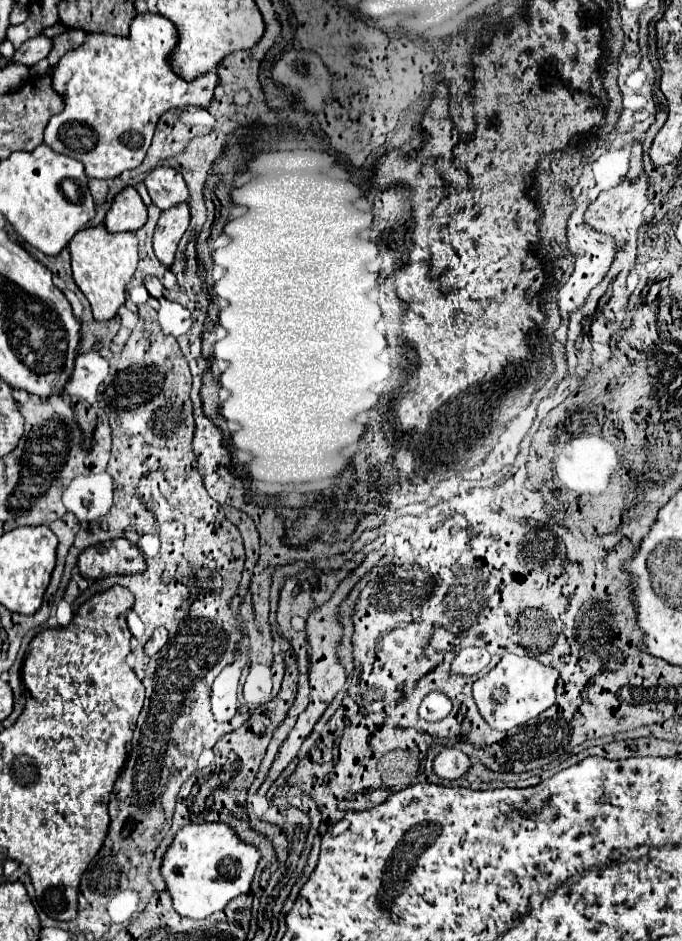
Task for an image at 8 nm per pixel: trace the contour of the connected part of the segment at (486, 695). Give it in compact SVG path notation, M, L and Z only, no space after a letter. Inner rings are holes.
M505 655L487 675L473 683L473 697L481 713L491 717L489 725L495 729L511 729L521 725L555 703L557 669L535 663L531 657Z

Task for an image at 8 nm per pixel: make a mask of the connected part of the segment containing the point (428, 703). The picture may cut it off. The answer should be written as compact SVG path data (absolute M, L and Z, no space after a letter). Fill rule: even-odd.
M433 691L423 699L419 713L421 713L421 719L425 721L441 721L451 713L451 707L453 707L451 699L445 693Z

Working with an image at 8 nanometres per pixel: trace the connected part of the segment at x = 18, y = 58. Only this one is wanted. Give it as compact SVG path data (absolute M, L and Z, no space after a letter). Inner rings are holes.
M37 35L33 39L29 39L27 43L23 43L15 55L13 55L13 63L21 63L27 67L33 67L35 63L39 63L41 59L47 57L47 53L51 51L51 39L45 35Z

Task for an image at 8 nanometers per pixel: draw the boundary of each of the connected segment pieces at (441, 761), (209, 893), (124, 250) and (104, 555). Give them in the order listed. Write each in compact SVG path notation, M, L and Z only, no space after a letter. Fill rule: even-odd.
M455 747L441 749L433 759L433 771L437 777L455 781L463 777L471 767L470 759Z
M191 823L177 831L173 843L165 851L165 857L161 863L161 877L167 885L167 893L171 895L173 907L179 915L191 917L191 919L205 919L205 917L213 915L215 911L221 911L237 895L249 891L249 885L253 881L259 859L261 859L261 853L255 847L239 841L235 837L235 833L231 833L231 829L227 829L227 825L223 825L223 823Z
M105 225L85 227L69 241L71 269L77 287L85 293L91 303L93 317L107 321L117 315L117 309L125 303L125 289L137 269L137 237L133 231L109 233Z
M119 537L105 541L101 545L93 545L81 551L77 567L83 577L101 579L111 573L131 575L145 571L145 559L137 545Z

